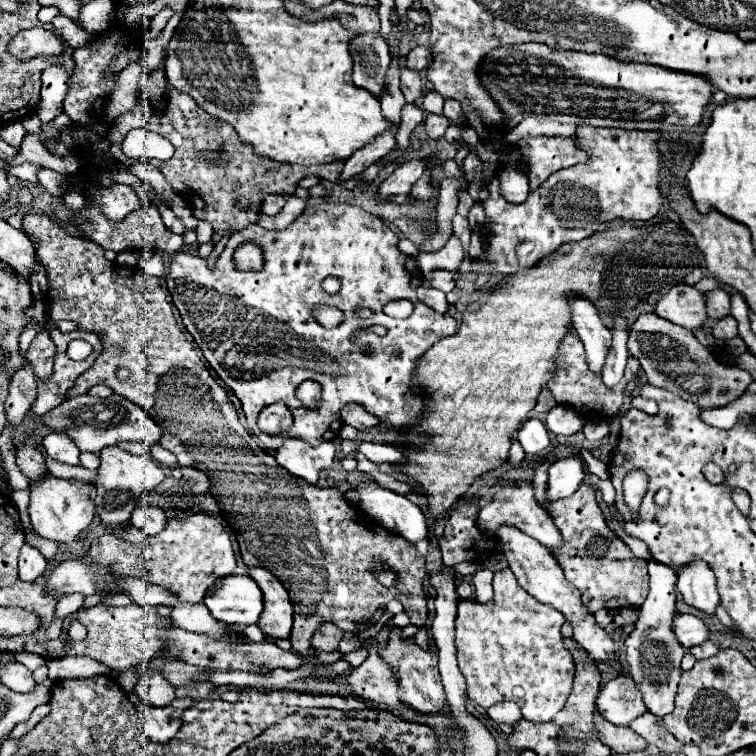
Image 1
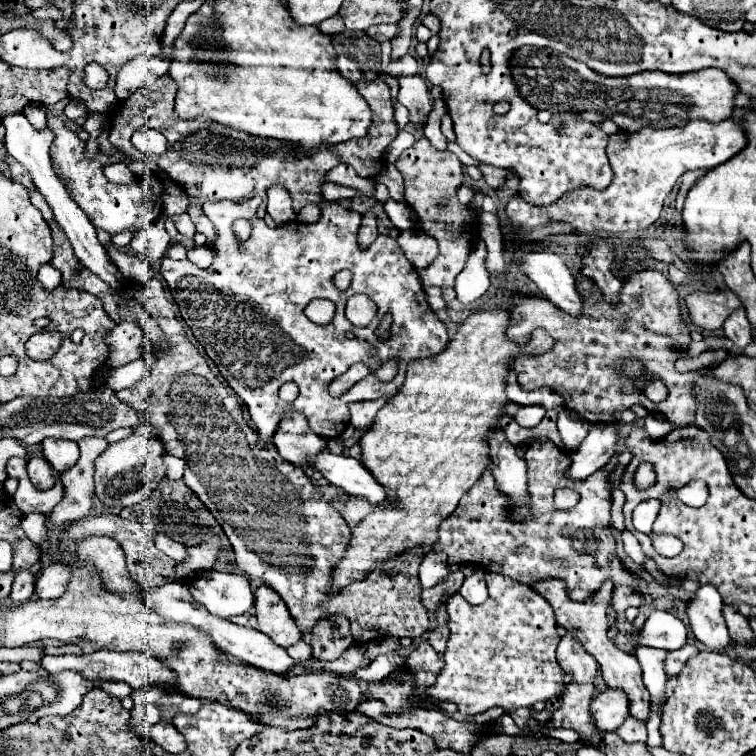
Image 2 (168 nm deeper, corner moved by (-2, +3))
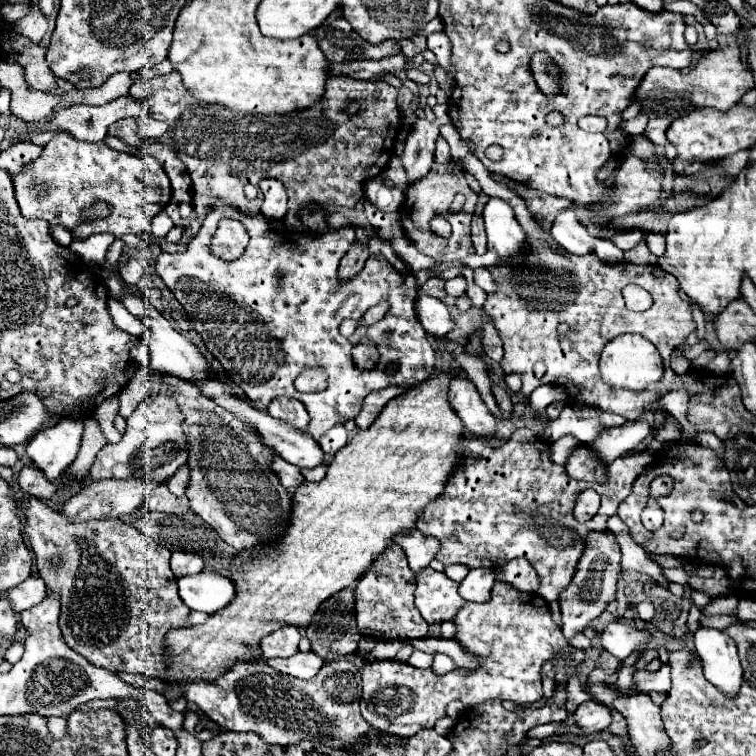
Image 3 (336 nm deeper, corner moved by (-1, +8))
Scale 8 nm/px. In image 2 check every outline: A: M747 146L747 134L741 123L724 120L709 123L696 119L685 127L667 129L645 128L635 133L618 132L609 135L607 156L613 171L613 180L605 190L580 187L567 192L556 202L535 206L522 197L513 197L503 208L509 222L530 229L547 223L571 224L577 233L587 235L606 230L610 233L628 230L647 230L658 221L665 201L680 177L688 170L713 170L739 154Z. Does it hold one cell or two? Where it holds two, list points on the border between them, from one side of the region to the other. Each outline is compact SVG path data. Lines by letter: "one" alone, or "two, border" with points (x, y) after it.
A: one

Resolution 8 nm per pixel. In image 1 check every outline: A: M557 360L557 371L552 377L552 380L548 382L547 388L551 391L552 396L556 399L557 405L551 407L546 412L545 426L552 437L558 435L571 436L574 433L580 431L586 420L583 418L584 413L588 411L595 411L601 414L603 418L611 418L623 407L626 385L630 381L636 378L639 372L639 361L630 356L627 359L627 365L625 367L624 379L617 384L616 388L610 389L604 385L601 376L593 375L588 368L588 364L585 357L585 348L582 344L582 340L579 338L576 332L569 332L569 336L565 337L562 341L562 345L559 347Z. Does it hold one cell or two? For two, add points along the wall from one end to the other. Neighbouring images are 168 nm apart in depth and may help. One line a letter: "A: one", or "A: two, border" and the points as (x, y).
A: two, border (557, 404), (561, 403), (571, 406), (582, 414)

